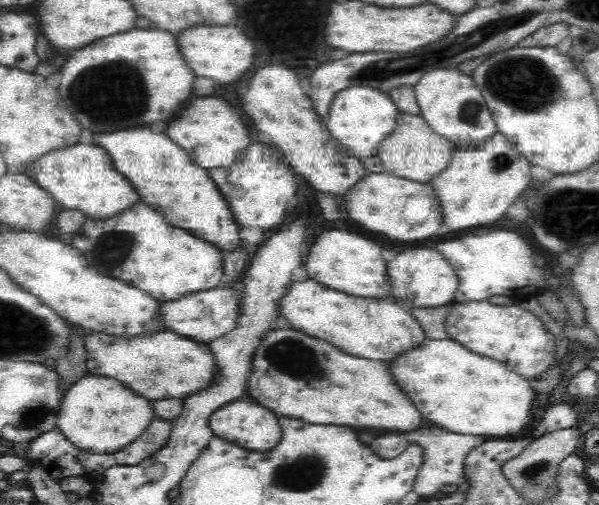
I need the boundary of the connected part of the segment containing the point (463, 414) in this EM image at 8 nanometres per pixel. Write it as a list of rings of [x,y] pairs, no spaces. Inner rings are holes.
[[[424,338],[416,346],[385,359],[388,374],[412,400],[425,424],[455,434],[508,437],[530,431],[534,395],[525,379],[506,365],[474,354],[455,340]]]

